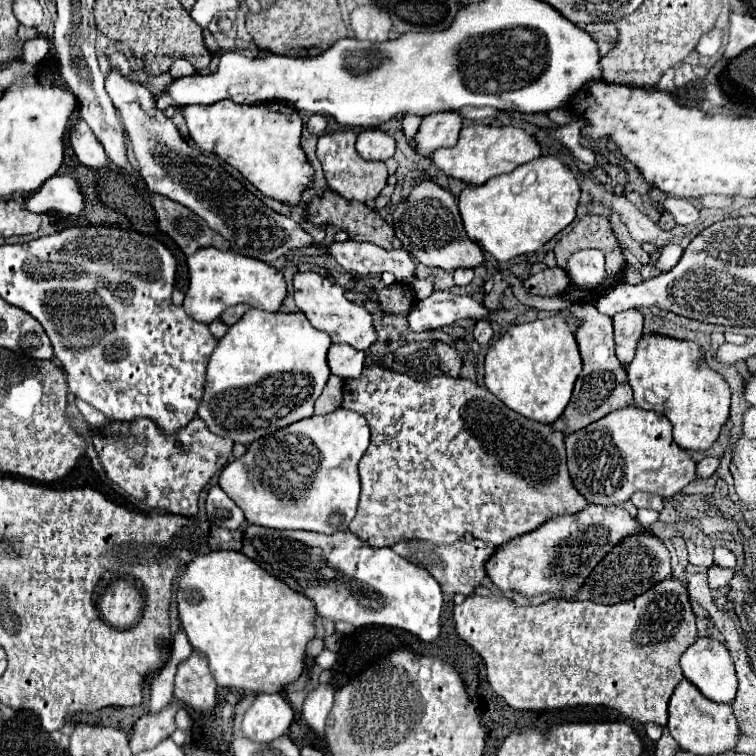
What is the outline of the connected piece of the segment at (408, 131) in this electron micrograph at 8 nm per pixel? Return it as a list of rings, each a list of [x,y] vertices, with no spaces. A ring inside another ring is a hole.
[[[412,114],[402,116],[402,130],[406,134],[406,140],[412,140],[414,138],[420,122],[422,122],[422,116],[412,116]]]

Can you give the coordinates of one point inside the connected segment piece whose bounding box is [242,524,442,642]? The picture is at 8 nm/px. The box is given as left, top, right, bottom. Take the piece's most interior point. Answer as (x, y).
(347, 579)

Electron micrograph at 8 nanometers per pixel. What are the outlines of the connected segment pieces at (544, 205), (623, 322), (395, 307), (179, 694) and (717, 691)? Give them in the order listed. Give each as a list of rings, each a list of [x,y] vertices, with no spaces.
[[[542,156],[510,174],[490,178],[482,186],[468,186],[458,196],[464,230],[470,240],[486,248],[498,262],[536,252],[576,218],[580,184],[560,160]]]
[[[638,310],[618,312],[614,318],[614,342],[616,342],[616,356],[628,368],[632,356],[636,354],[636,344],[642,338],[642,324],[644,318]]]
[[[394,282],[382,290],[378,290],[378,306],[388,314],[408,314],[416,306],[416,296],[408,284]]]
[[[192,654],[178,666],[174,694],[188,708],[198,712],[214,710],[216,706],[216,682],[212,680],[208,662],[200,654]]]
[[[696,638],[696,642],[680,658],[684,676],[712,702],[732,702],[736,696],[736,672],[726,646],[714,638]]]

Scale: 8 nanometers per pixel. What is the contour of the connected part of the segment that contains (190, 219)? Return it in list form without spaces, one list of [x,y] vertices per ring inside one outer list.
[[[160,194],[152,198],[152,206],[158,216],[158,226],[162,232],[166,232],[186,256],[194,254],[200,248],[214,246],[218,250],[228,250],[230,242],[224,240],[218,232],[208,228],[204,220],[200,220],[192,210],[186,206],[168,200]]]

